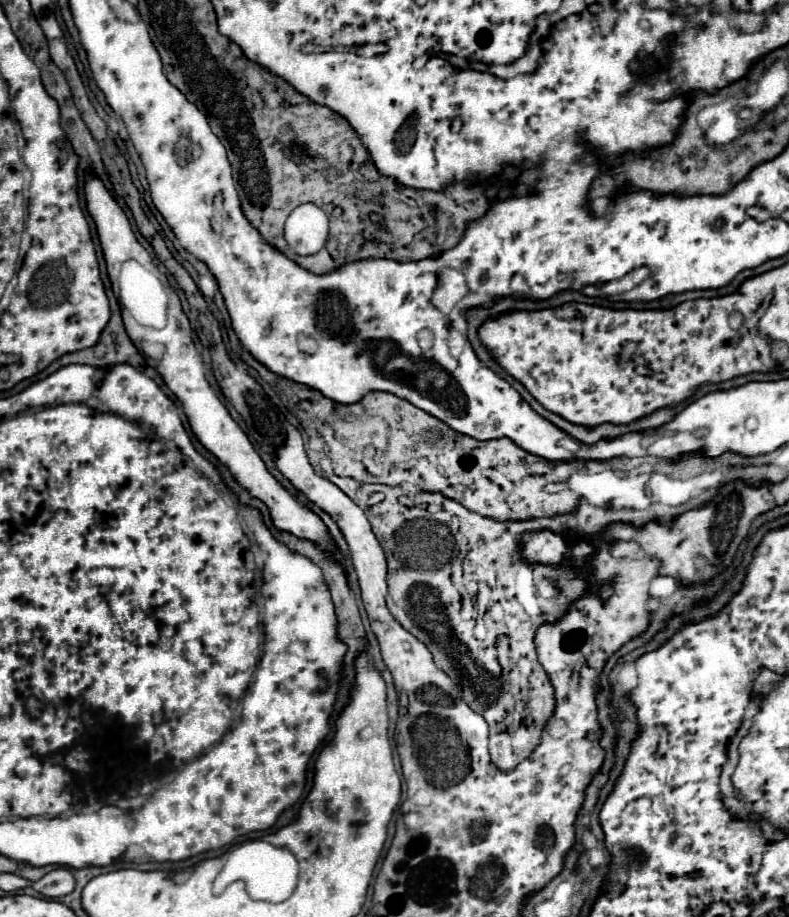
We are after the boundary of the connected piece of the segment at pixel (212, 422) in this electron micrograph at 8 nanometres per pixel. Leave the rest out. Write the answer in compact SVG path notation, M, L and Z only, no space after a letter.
M167 288L169 292L169 320L167 326L161 330L155 328L141 328L141 326L125 326L127 336L131 338L131 342L137 346L139 342L159 342L165 346L165 354L161 360L147 360L147 364L151 368L155 368L161 378L165 380L167 388L181 400L185 416L191 424L193 434L197 436L197 440L219 460L223 462L229 472L233 474L233 478L257 500L261 500L271 516L271 522L277 530L281 532L289 532L299 540L309 540L315 544L317 550L321 550L323 554L327 554L327 558L335 564L343 564L343 556L337 550L335 542L329 540L329 530L323 524L323 520L311 512L309 508L305 508L303 504L299 504L267 470L267 466L263 464L261 456L255 452L255 448L251 446L247 434L239 428L239 424L231 418L231 414L227 412L225 404L217 398L217 394L213 392L213 388L209 386L207 378L205 378L205 366L201 360L201 354L195 350L195 344L191 340L191 326L187 316L181 310L181 302L179 296L175 294L173 288Z

